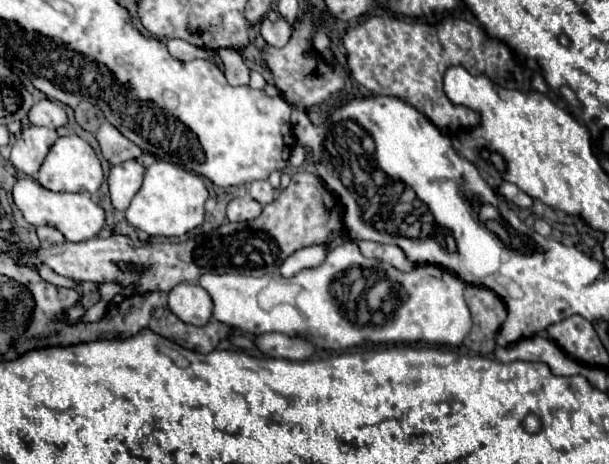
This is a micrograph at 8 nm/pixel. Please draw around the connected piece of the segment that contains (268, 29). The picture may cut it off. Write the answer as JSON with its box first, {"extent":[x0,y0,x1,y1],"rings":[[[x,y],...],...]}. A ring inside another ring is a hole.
{"extent":[260,18,292,48],"rings":[[[262,18],[260,20],[260,34],[264,36],[264,40],[268,44],[280,48],[280,46],[284,46],[290,40],[292,26],[284,18],[278,18],[276,22],[270,22],[268,18]]]}

